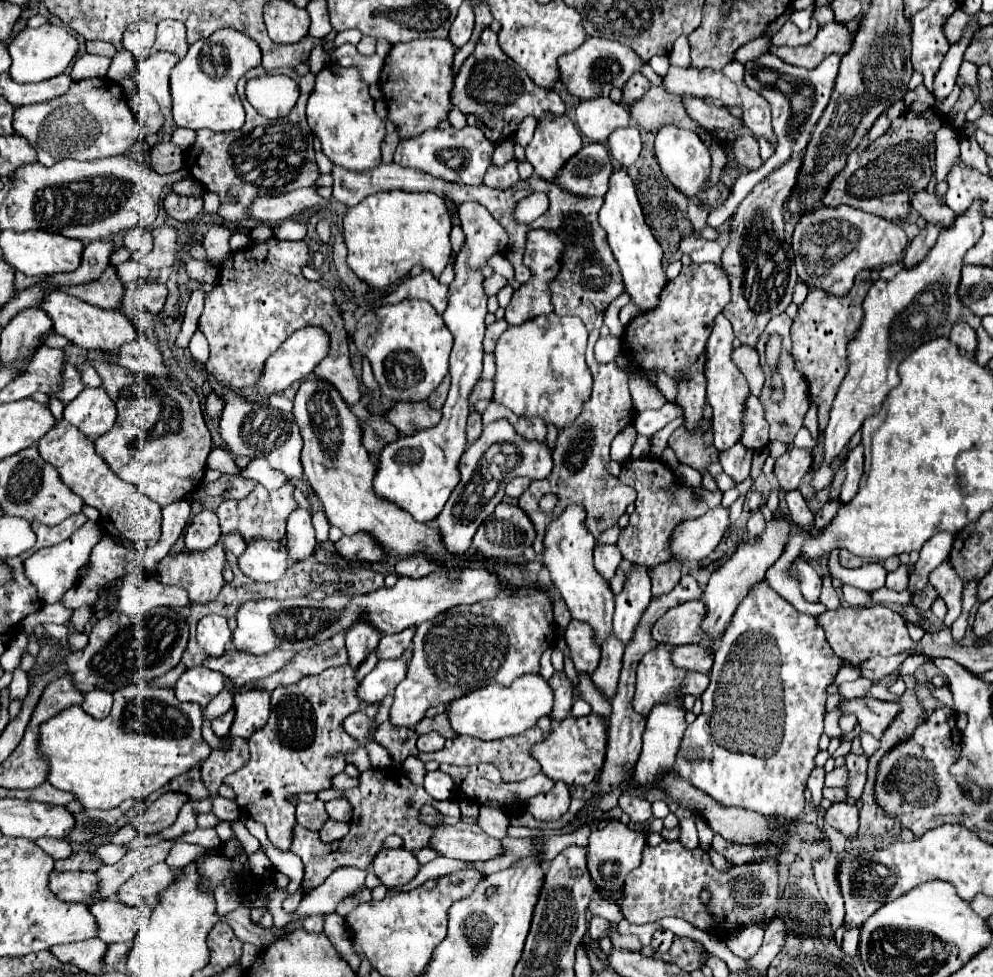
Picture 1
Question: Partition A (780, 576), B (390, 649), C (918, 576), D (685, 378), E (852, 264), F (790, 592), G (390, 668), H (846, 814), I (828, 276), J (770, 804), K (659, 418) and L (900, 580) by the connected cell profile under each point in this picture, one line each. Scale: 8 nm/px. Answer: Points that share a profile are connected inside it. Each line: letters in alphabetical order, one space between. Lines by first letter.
A F
B
C
D
E I
G
H
J
K
L

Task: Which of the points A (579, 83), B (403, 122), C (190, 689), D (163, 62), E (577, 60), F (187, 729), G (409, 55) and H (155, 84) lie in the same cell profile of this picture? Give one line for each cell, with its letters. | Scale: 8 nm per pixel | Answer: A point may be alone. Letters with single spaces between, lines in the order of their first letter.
A E
B G
C
D H
F

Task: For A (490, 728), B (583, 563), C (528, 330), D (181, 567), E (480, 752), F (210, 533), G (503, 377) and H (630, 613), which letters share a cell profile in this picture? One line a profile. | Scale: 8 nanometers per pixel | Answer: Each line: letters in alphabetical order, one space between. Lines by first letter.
A
B
C G
D
E
F
H

